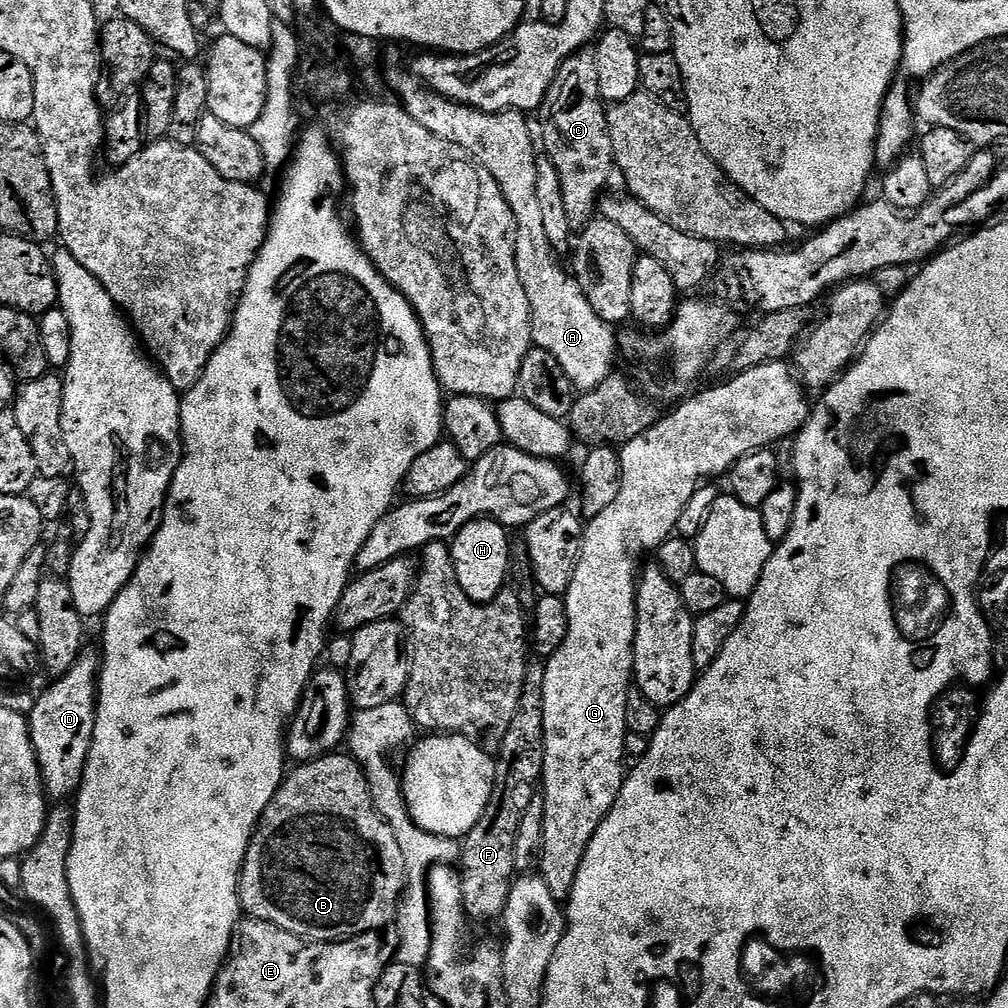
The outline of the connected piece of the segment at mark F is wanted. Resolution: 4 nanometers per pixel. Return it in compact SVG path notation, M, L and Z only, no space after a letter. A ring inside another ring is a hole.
M529 663L524 679L522 698L506 738L502 738L495 753L496 781L490 802L478 818L478 826L463 837L458 868L464 898L464 911L473 921L496 920L504 915L510 890L518 876L516 843L518 826L526 810L538 799L538 785L544 774L544 664Z

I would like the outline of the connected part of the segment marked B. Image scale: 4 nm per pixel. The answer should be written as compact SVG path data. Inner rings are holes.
M329 754L319 756L308 764L293 767L280 783L278 794L266 806L262 818L256 823L256 830L252 833L252 841L246 850L244 869L240 871L240 906L245 917L262 922L270 922L290 934L299 936L305 942L335 942L337 940L351 940L353 936L361 936L367 932L379 933L380 928L387 929L396 916L396 908L400 904L400 897L407 883L406 862L402 858L402 850L398 847L398 838L394 838L394 830L386 826L382 814L372 801L370 786L364 777L364 771L351 754Z

